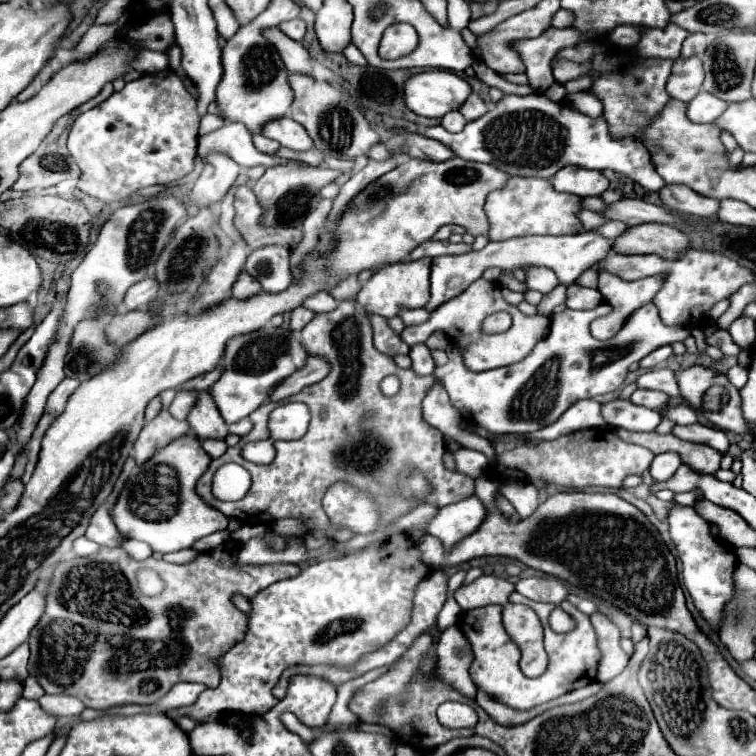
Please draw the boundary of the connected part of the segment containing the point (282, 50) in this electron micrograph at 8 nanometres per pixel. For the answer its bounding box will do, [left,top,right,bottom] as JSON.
[262,27,312,73]

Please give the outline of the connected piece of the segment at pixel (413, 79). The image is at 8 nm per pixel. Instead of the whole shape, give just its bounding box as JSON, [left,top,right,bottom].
[404,69,470,119]

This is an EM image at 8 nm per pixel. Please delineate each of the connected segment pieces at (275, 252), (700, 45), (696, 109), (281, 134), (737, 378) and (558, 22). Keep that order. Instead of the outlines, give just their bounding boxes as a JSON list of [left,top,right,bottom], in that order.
[[244,245,292,293],[682,33,708,57],[686,91,728,123],[262,117,312,151],[727,365,748,389],[552,9,572,29]]

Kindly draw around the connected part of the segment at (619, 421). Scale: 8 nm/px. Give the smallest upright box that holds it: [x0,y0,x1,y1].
[602,401,662,431]

